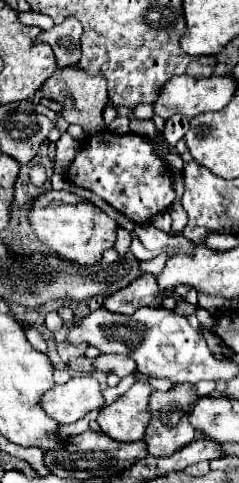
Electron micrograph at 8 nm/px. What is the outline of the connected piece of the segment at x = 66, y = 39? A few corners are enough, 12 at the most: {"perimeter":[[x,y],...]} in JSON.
{"perimeter":[[75,17],[37,35],[53,47],[59,67],[81,59],[83,27]]}

